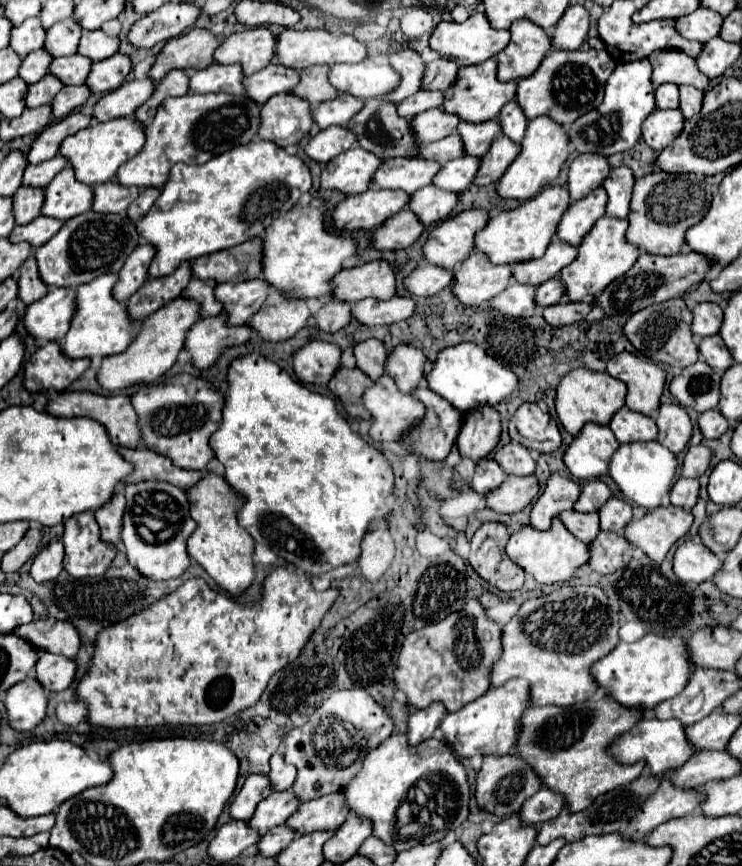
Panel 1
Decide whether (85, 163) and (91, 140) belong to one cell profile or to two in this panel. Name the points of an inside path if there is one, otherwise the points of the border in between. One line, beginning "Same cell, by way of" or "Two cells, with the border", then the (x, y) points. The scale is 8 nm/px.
Same cell, by way of (92, 152)

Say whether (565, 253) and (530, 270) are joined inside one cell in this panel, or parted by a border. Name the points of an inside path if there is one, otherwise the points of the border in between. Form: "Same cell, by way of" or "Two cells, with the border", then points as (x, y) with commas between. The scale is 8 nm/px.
Same cell, by way of (548, 270)

